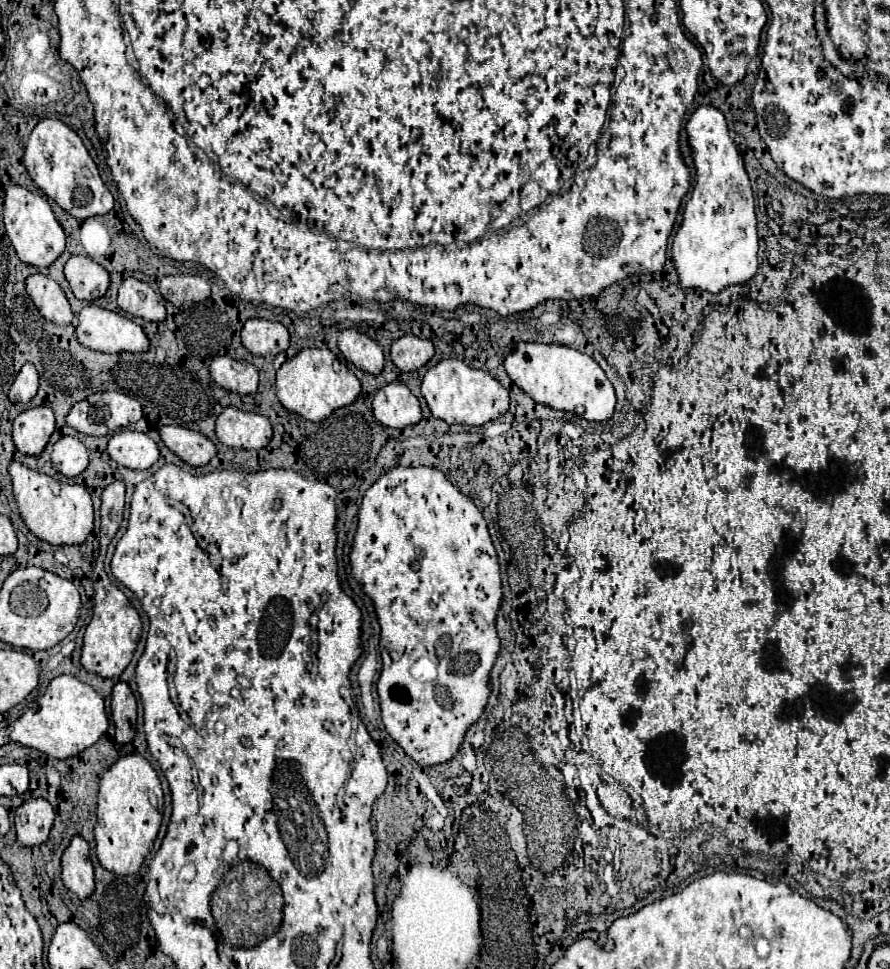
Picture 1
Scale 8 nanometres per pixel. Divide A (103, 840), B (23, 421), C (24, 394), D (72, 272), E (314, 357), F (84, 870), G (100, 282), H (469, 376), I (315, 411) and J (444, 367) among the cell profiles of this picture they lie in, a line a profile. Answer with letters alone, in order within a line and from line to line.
A
B
C
D G
E I
F
H J

